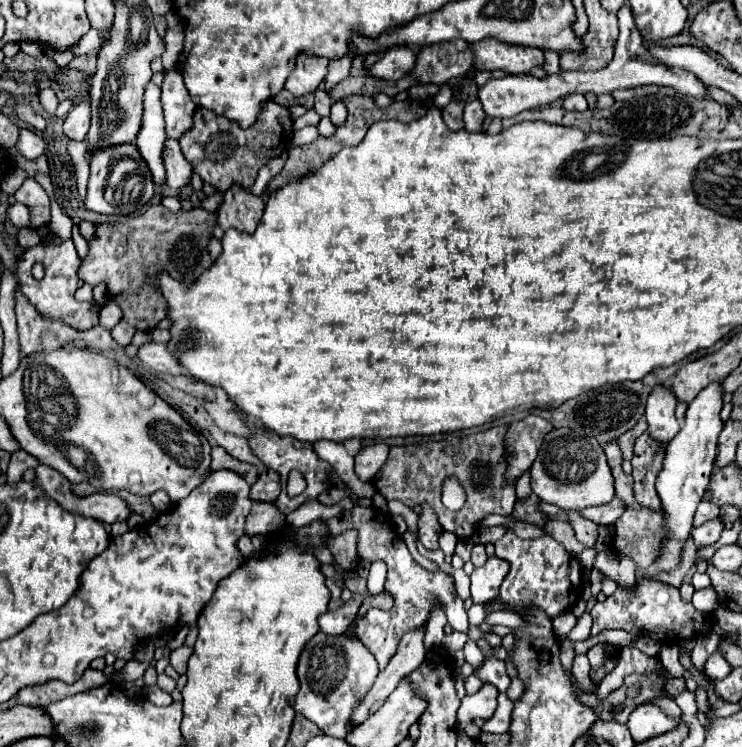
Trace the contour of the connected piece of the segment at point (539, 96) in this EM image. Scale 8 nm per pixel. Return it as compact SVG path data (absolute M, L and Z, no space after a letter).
M624 4L616 16L618 16L618 26L620 26L620 36L616 42L614 58L606 68L602 68L600 72L560 72L560 74L552 74L546 78L534 78L528 74L492 78L478 90L478 98L484 106L484 112L492 118L494 116L496 118L512 118L524 110L548 106L548 104L556 102L558 98L566 98L568 94L594 92L600 96L600 94L612 94L618 88L634 88L634 86L644 86L644 84L668 86L680 94L694 96L696 100L708 100L708 88L706 88L706 84L702 84L702 80L698 80L690 72L684 72L682 68L668 68L666 64L652 60L652 56L648 56L648 52L644 52L644 42L642 42L642 36L634 24L628 4Z

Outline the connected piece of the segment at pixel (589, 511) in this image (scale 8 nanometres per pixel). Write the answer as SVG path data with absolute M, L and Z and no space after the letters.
M614 498L614 500L612 500L610 504L606 504L606 506L586 508L586 510L582 512L582 516L594 520L596 524L606 524L606 526L610 526L612 522L616 522L616 520L622 516L622 512L624 512L624 502L618 500L618 498Z

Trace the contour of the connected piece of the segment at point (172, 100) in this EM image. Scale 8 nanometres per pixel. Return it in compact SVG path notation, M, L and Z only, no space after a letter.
M176 68L164 74L161 102L166 134L170 138L180 138L192 126L192 112L196 110L196 104L192 104L192 98L184 86L184 78Z

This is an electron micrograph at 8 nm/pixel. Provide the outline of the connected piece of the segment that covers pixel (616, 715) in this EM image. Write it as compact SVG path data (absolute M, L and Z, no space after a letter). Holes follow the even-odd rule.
M630 674L622 688L614 690L606 700L598 700L596 694L582 694L578 692L578 700L584 702L586 706L590 706L594 710L594 714L606 722L614 720L620 724L628 722L630 712L650 700L662 696L662 678L658 676L640 676L640 674ZM594 700L598 700L594 704Z

